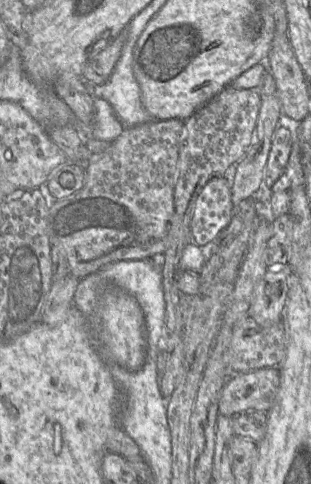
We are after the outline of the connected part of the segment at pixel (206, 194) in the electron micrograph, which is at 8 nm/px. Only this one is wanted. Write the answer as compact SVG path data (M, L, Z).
M230 175L210 179L199 193L192 212L193 243L201 248L211 246L228 227L236 209L231 198Z

